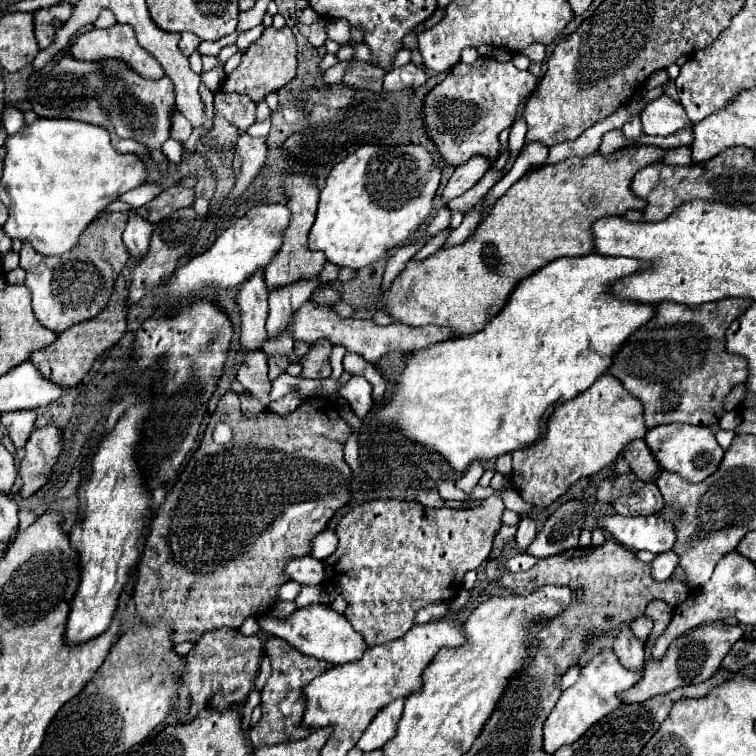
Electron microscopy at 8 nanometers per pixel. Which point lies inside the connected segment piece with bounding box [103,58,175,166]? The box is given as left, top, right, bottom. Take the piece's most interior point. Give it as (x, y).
(140, 109)

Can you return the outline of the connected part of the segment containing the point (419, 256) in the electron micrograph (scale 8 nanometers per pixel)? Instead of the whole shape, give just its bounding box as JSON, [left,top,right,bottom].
[412,230,449,260]

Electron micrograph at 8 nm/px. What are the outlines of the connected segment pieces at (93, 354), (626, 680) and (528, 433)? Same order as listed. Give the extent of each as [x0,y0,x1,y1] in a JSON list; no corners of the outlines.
[[31,276,129,386],[543,650,641,754],[373,252,657,472]]

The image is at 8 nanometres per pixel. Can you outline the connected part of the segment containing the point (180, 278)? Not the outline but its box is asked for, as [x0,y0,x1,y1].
[167,204,291,306]

